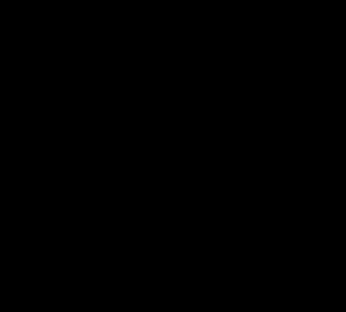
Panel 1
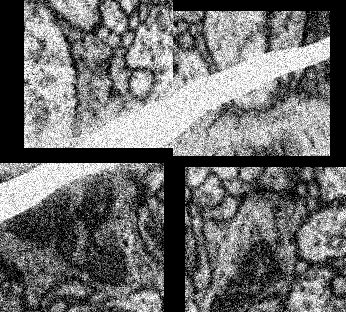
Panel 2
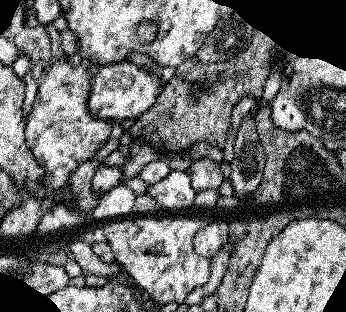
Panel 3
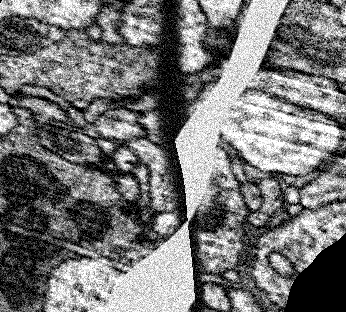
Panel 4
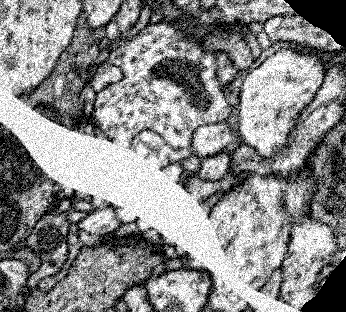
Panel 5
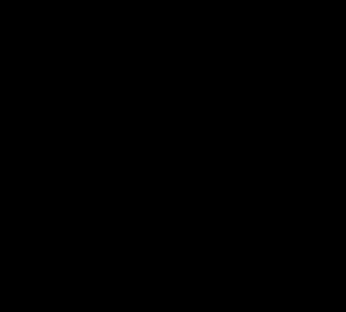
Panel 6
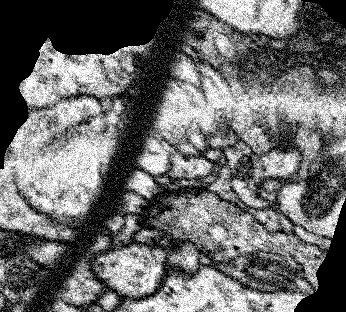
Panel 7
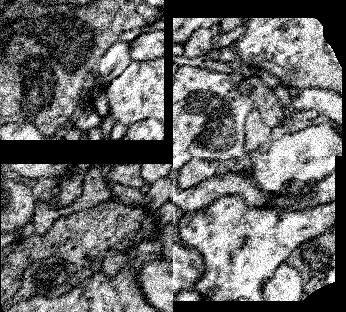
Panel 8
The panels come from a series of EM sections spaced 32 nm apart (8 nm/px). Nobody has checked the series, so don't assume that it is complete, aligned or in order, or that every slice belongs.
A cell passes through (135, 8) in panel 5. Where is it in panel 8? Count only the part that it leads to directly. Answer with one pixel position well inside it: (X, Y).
(199, 45)

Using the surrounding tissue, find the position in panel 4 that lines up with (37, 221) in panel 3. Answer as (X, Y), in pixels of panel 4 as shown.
(257, 91)

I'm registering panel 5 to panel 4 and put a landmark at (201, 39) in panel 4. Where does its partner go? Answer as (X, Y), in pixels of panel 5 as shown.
(276, 209)

